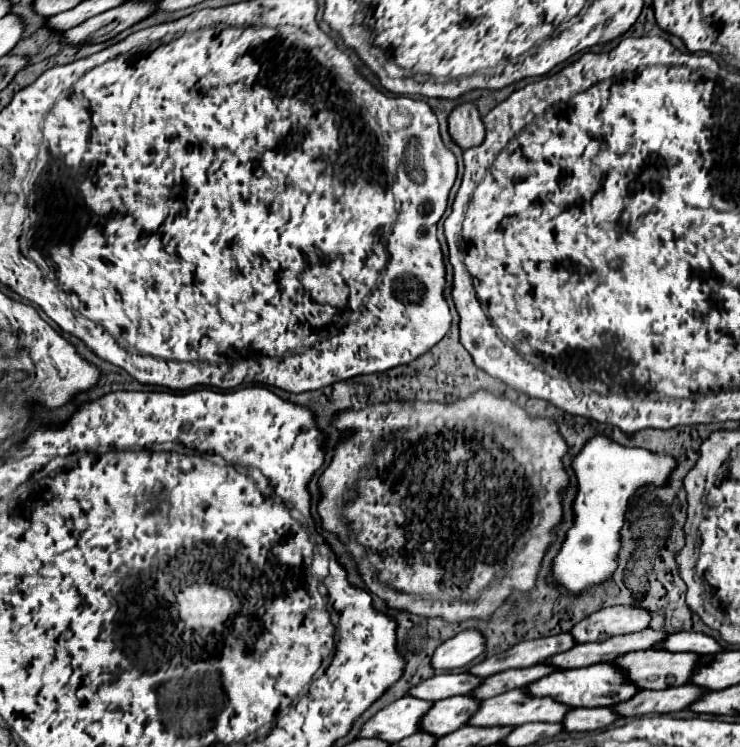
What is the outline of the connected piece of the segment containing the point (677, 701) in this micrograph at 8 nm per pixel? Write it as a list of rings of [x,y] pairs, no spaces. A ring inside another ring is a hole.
[[[691,683],[681,687],[669,687],[663,691],[639,691],[627,703],[619,703],[613,709],[625,717],[649,715],[649,713],[675,713],[687,709],[691,703],[695,703],[707,693],[709,693],[707,689]]]

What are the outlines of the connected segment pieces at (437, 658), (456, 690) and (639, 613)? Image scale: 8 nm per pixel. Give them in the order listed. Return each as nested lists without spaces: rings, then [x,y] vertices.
[[[465,629],[437,647],[431,665],[439,671],[461,669],[487,649],[487,637],[479,629]]]
[[[467,671],[439,673],[435,677],[419,683],[419,687],[413,687],[409,691],[409,695],[419,697],[419,699],[427,699],[427,701],[439,701],[439,699],[447,699],[453,695],[469,695],[481,683],[483,683],[483,679],[479,679],[477,675],[471,675]]]
[[[607,607],[595,611],[591,617],[583,619],[571,629],[571,635],[577,643],[605,641],[615,635],[643,631],[651,623],[651,613],[643,607]]]

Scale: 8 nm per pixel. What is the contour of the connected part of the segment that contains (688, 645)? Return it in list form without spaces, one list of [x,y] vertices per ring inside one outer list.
[[[673,633],[667,637],[667,641],[661,645],[661,649],[667,651],[695,651],[699,655],[715,655],[723,651],[723,647],[709,635],[703,633]]]

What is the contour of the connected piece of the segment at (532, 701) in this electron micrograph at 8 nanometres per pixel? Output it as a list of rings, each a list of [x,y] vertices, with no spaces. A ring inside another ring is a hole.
[[[525,687],[507,691],[503,695],[485,699],[481,709],[469,719],[469,725],[475,727],[495,727],[511,725],[519,727],[531,721],[563,721],[567,711],[573,707],[563,707],[563,703],[547,697],[531,697]]]

